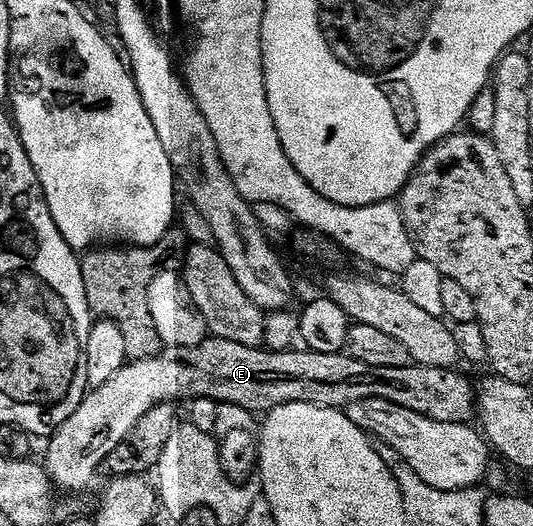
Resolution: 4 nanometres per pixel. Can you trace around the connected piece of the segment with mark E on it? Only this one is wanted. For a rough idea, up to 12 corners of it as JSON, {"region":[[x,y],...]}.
{"region":[[209,338],[132,360],[53,432],[80,492],[156,404],[257,414],[366,398],[472,424],[460,370]]}

